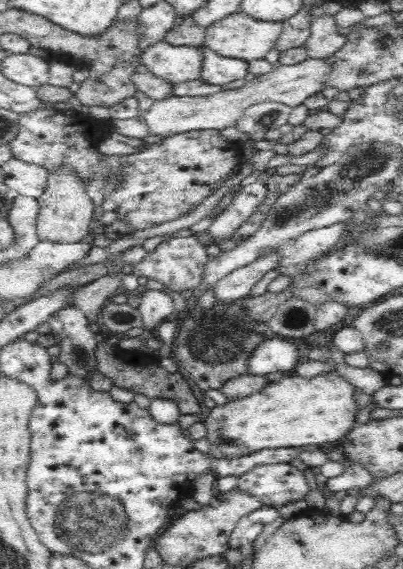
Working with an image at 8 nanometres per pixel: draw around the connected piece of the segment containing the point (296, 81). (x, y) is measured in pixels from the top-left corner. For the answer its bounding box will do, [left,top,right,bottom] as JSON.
[136,58,333,137]

